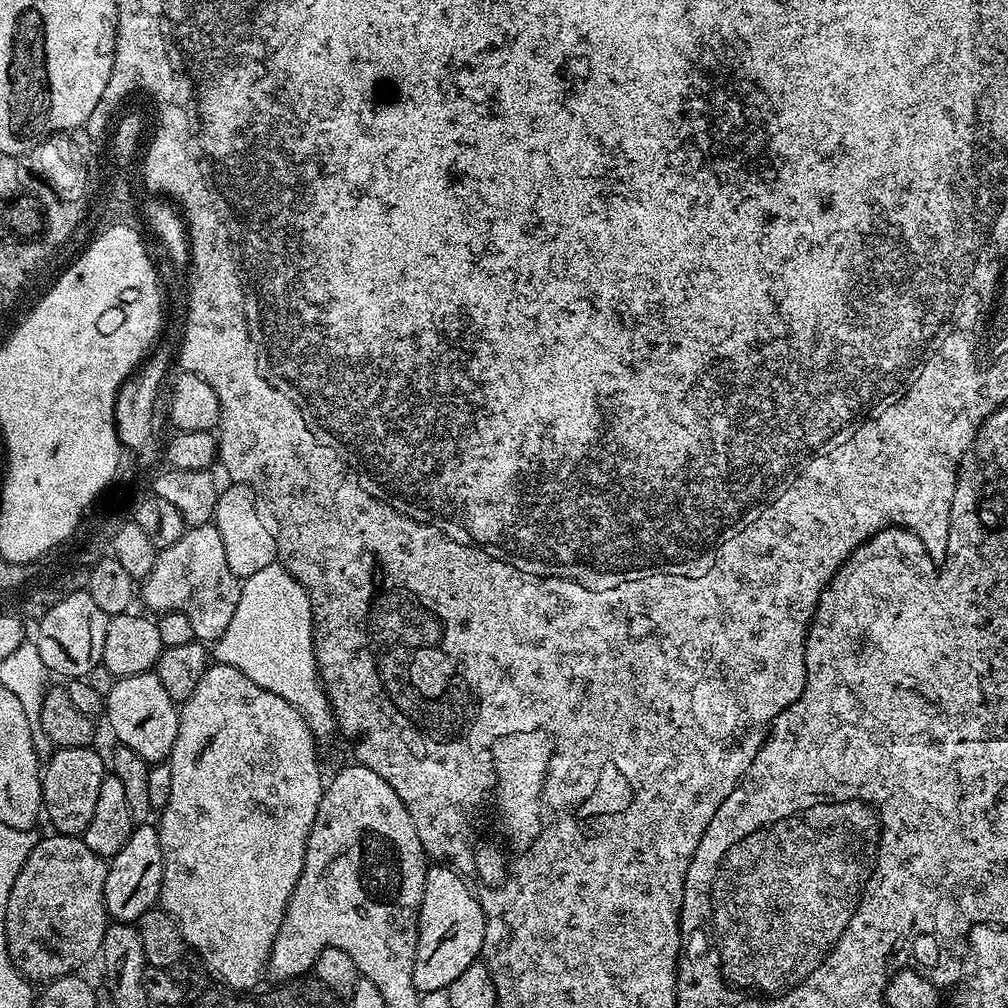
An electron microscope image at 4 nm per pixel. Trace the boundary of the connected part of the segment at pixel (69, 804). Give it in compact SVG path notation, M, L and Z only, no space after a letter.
M92 746L56 748L43 765L40 778L44 795L43 811L46 813L46 820L48 816L49 822L56 827L53 829L61 836L83 837L86 826L90 826L90 818L94 818L98 789L106 775L105 757L103 760L94 749Z

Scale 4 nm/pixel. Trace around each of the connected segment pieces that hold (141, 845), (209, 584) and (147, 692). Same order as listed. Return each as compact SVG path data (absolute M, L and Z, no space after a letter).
M149 822L133 827L130 838L118 854L111 857L106 874L106 886L104 887L104 905L109 917L116 922L135 922L139 920L146 910L157 907L162 886L162 870L164 859L162 858L162 846L160 845L160 829L155 823Z
M209 522L207 524L197 524L189 527L182 534L182 538L178 538L178 542L174 542L174 546L169 548L162 548L157 551L154 568L150 570L150 574L145 578L138 588L139 599L144 599L144 604L149 613L163 614L165 612L181 612L186 614L186 618L190 618L190 626L194 626L194 634L196 640L200 642L215 642L219 640L222 634L226 634L226 626L230 626L230 618L234 618L234 610L238 610L238 598L242 594L242 584L238 577L232 573L230 566L226 562L226 550L222 547L222 534L218 534L215 523Z
M155 671L121 676L106 698L106 721L112 727L123 747L134 750L149 765L167 761L172 754L172 747L178 738L180 714L177 701L166 694L162 682Z

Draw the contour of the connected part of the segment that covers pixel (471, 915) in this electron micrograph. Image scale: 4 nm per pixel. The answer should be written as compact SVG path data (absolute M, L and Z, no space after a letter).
M447 866L429 867L414 958L414 986L420 993L445 991L466 966L477 963L484 951L484 922L480 899L469 881Z

